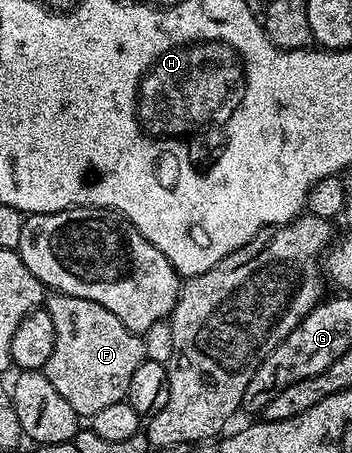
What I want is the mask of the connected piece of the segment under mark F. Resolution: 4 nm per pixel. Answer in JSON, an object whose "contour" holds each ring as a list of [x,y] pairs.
{"contour":[[[52,291],[46,299],[46,309],[50,313],[50,321],[54,321],[54,353],[50,353],[50,361],[42,369],[44,375],[58,389],[63,397],[74,409],[74,413],[81,417],[97,415],[109,405],[122,403],[127,400],[130,381],[146,358],[144,343],[137,332],[126,329],[110,309],[98,305],[98,301],[86,301],[86,297],[74,297],[61,291]]]}

